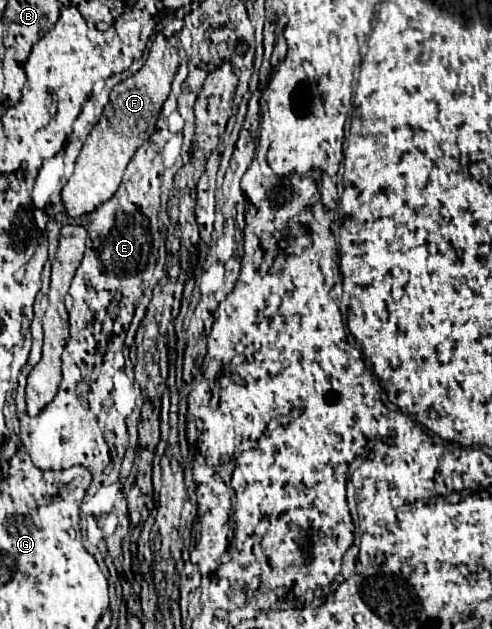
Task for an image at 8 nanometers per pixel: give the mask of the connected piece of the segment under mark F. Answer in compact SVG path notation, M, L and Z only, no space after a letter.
M158 33L154 37L154 43L150 47L150 55L144 67L136 75L128 77L126 81L118 83L112 89L110 103L104 109L100 123L90 131L88 139L84 141L84 147L76 159L74 173L62 189L62 203L70 217L92 213L98 205L112 199L112 195L116 193L122 181L126 165L134 157L136 149L142 143L146 143L154 133L160 109L168 99L170 85L174 81L178 65L180 65L180 59L176 49L164 39L162 33Z

